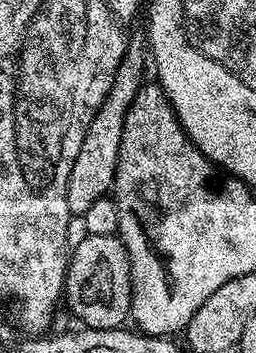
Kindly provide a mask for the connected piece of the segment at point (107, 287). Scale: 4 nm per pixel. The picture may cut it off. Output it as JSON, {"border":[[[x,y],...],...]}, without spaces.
{"border":[[[82,235],[81,241],[72,248],[71,255],[65,265],[65,291],[63,293],[64,303],[69,303],[73,316],[82,320],[85,328],[120,328],[130,319],[129,298],[131,288],[129,286],[129,256],[121,245],[116,235],[111,236],[87,236]]]}

